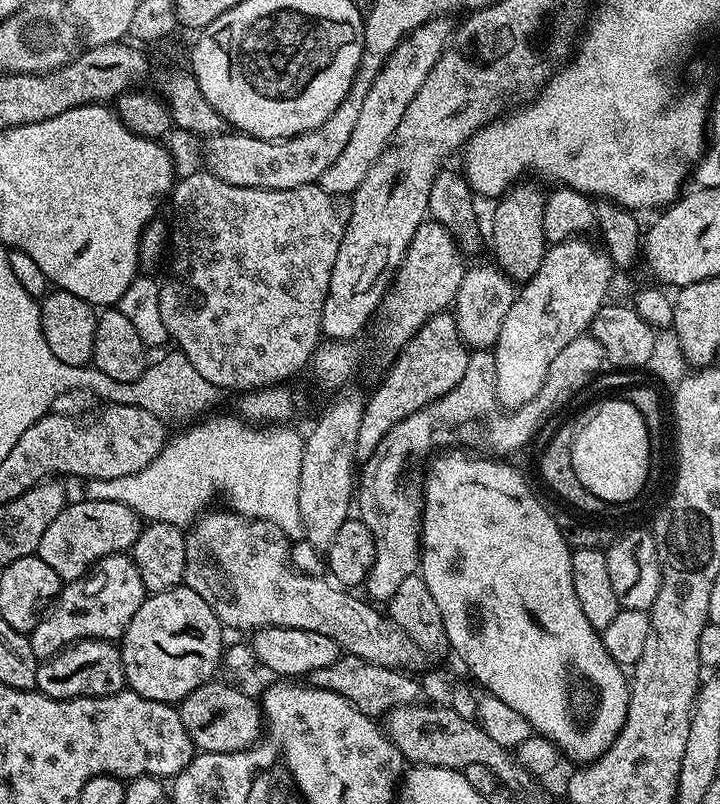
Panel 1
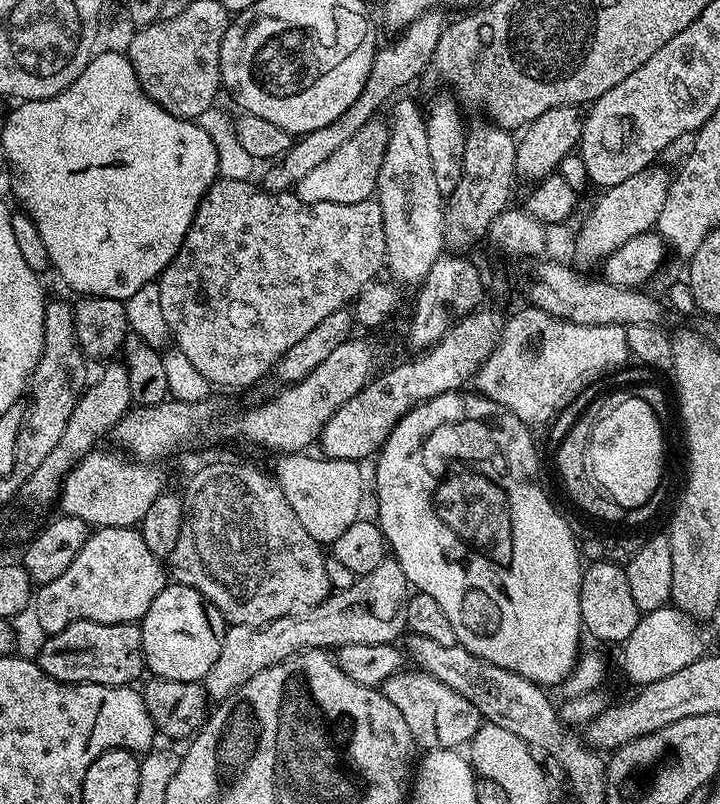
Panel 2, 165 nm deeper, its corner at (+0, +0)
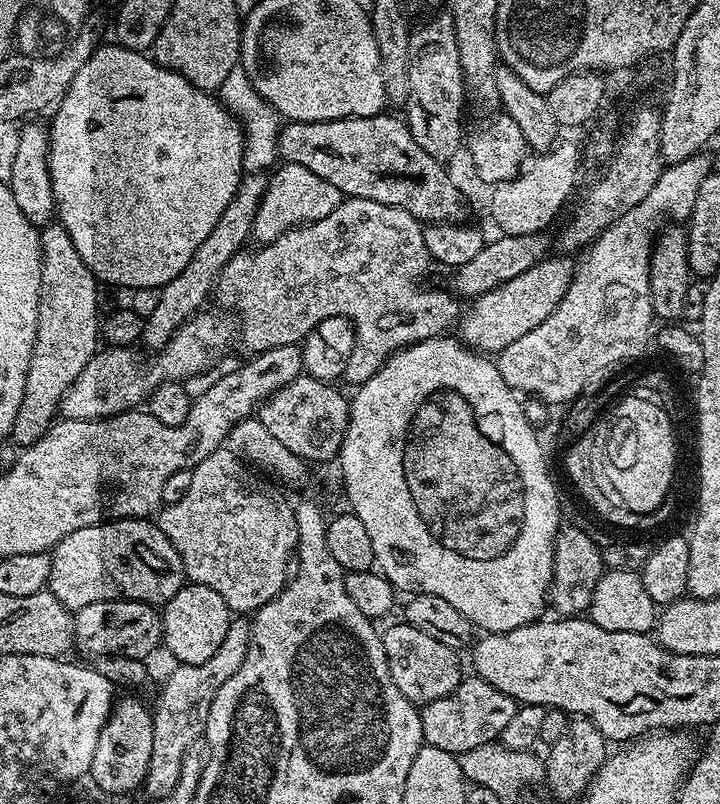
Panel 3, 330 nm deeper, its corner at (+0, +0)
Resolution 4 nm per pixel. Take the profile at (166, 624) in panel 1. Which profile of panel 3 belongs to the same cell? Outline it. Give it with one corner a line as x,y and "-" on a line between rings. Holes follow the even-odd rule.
185,583
183,588
163,605
164,639
162,644
169,648
174,657
182,664
201,664
217,652
222,638
226,638
226,630
234,619
228,611
226,602
222,602
222,594
210,590
210,586

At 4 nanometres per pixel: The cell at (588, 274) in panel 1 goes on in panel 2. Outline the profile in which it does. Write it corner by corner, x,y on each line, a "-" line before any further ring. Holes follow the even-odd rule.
653,166
646,170
638,170
626,182
618,182
618,186
610,186
599,193
596,205
588,217
580,224
580,233
576,236
576,260
580,264
602,262
605,257
622,246
630,238
643,232
655,229
658,214
662,214
662,206
666,203
666,194
670,183
670,172
661,166

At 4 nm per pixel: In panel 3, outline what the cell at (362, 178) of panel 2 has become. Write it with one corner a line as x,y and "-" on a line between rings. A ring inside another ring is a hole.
281,163
271,173
266,194
260,200
251,239
257,240
255,243
260,246
271,244
294,227
313,224
316,220
326,218
326,214
338,210
341,199
338,186
330,186
326,178
318,178
318,174
310,174
306,166

